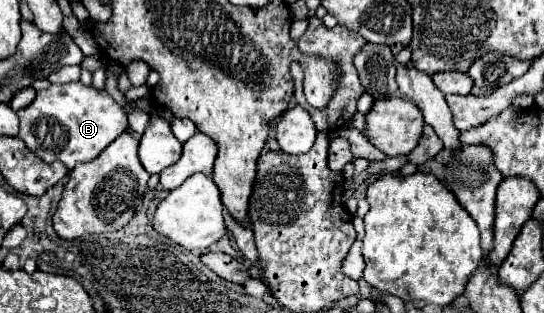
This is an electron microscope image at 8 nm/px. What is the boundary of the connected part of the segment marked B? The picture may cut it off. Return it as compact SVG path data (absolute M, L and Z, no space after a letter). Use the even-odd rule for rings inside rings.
M70 82L70 84L52 84L46 90L40 90L36 94L36 100L28 106L18 110L20 118L20 134L18 138L38 154L44 162L60 160L64 166L74 168L78 162L90 162L94 160L110 142L114 142L122 132L128 130L126 112L120 104L114 102L114 98L108 92L96 90L94 86L84 86L82 82Z

